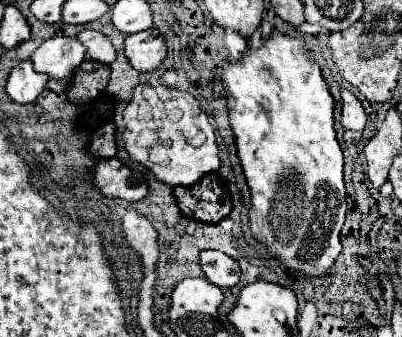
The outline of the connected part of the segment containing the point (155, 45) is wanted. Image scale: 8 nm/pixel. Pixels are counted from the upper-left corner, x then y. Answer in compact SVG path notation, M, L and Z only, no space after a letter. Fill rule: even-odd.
M157 29L139 31L135 35L127 35L125 39L125 57L129 65L137 71L151 71L159 67L165 59L165 39L159 35Z

